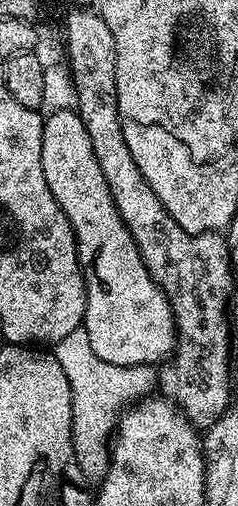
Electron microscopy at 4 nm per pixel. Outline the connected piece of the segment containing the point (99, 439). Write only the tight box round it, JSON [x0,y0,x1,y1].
[51,329,159,481]

